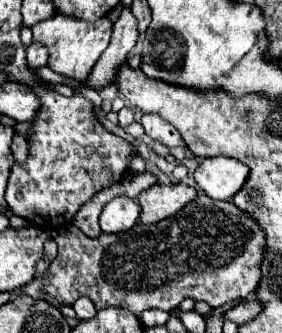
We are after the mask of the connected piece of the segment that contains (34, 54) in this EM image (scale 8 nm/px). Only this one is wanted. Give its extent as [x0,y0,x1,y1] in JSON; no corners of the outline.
[26,43,48,69]

